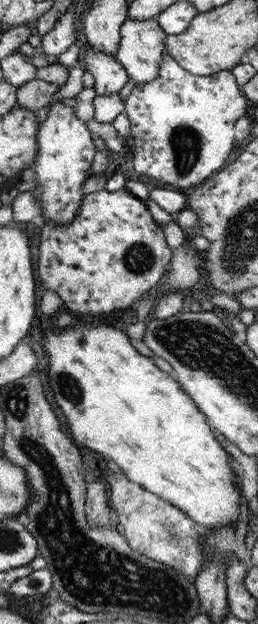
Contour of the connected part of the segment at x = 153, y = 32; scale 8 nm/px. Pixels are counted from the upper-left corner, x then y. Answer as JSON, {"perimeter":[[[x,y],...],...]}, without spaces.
{"perimeter":[[[127,19],[120,27],[120,42],[115,54],[136,86],[145,85],[159,75],[164,59],[165,33],[155,19],[137,22]]]}

